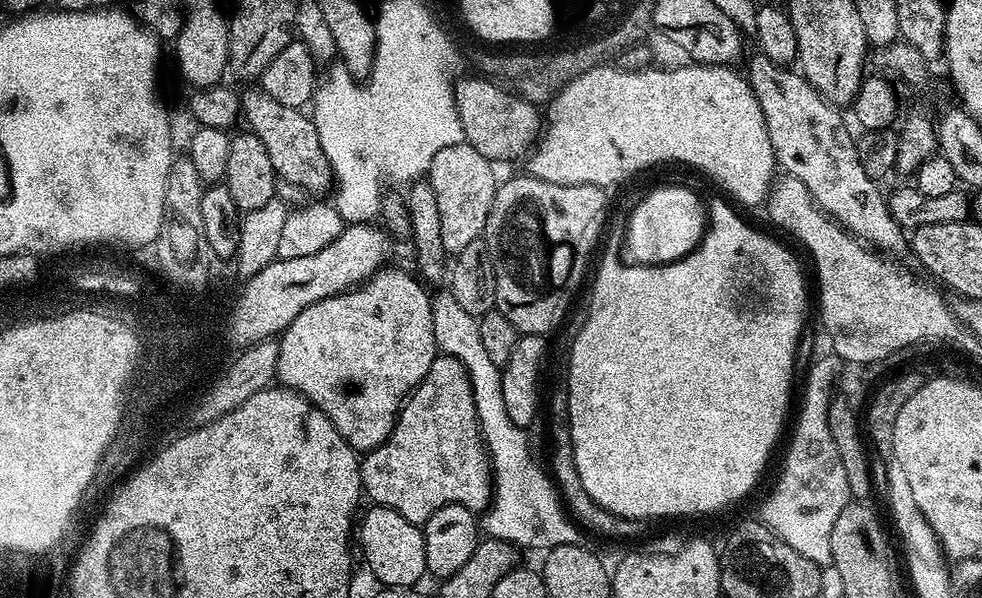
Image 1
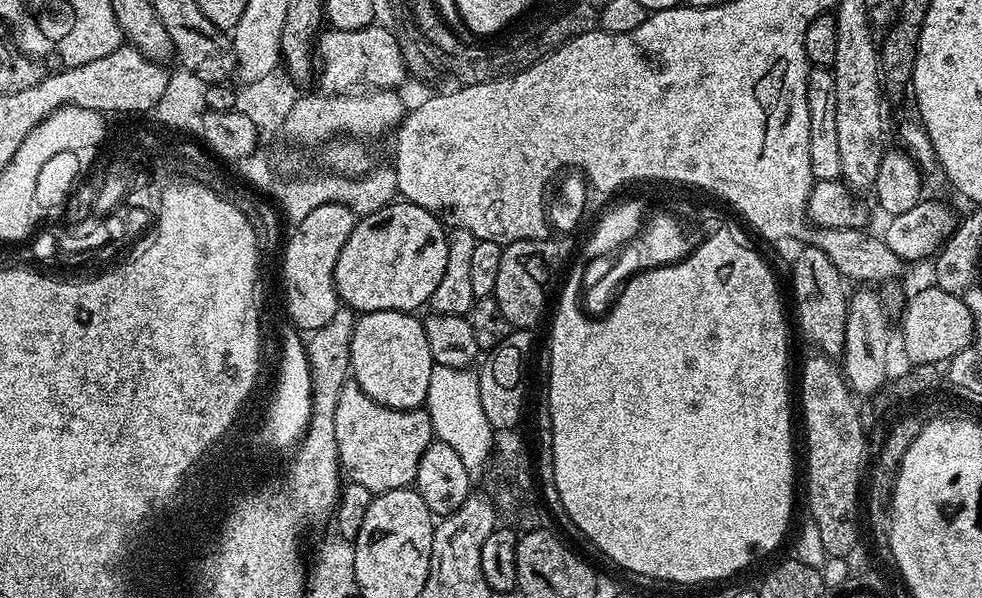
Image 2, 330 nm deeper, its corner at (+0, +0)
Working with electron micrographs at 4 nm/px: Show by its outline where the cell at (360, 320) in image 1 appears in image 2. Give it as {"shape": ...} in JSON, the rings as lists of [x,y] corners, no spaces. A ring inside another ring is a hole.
{"shape":[[[365,312],[357,319],[350,342],[351,379],[374,402],[409,412],[427,398],[433,368],[423,323],[410,312]]]}

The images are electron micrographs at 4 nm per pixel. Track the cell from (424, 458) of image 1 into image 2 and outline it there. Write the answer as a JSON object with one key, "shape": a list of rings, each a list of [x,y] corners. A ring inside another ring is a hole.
{"shape":[[[349,378],[338,390],[338,406],[334,410],[334,438],[338,442],[338,454],[343,475],[349,481],[366,486],[373,494],[389,492],[395,488],[407,488],[415,481],[418,466],[426,446],[434,439],[431,418],[423,407],[411,408],[403,412],[397,408],[387,408],[374,402],[359,388],[355,380]]]}

